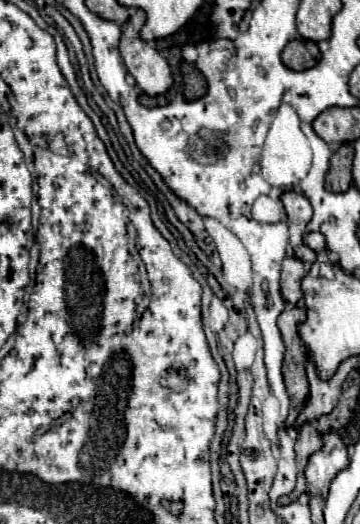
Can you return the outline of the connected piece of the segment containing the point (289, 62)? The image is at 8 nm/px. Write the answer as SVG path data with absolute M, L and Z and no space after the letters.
M301 38L301 40L291 40L291 42L283 48L281 58L283 58L283 64L285 64L287 68L301 72L301 70L313 68L313 66L319 62L321 54L319 54L319 48L317 48L315 42Z

